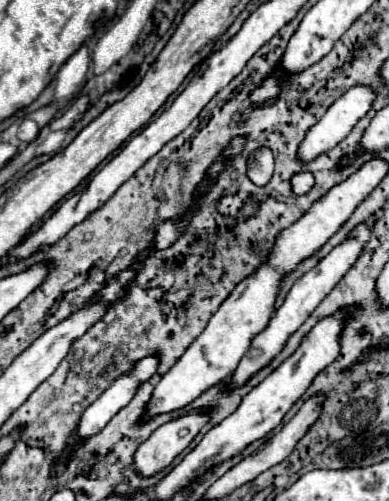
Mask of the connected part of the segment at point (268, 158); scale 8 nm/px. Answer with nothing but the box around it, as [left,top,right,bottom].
[247,148,273,186]

